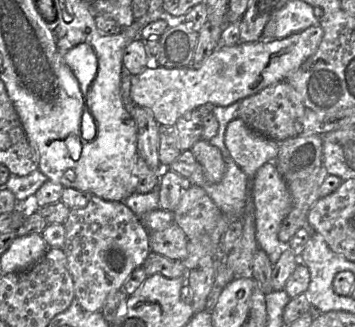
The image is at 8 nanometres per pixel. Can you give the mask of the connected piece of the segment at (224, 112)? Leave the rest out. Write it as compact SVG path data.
M235 102L229 106L215 106L211 112L217 119L219 127L217 134L208 142L221 151L223 160L226 164L223 179L219 183L208 182L204 176L203 168L199 163L196 163L195 170L188 179L192 185L202 187L220 209L222 214L230 219L242 220L242 214L248 202L248 197L251 196L255 204L256 241L258 248L266 252L271 263L274 265L287 247L286 243L283 243L278 239L278 231L282 221L292 209L292 197L286 182L277 171L275 163L265 163L257 170L253 177L249 177L230 156L224 144L225 131L228 123L231 120L238 118L237 111L239 109L239 104L239 102Z

